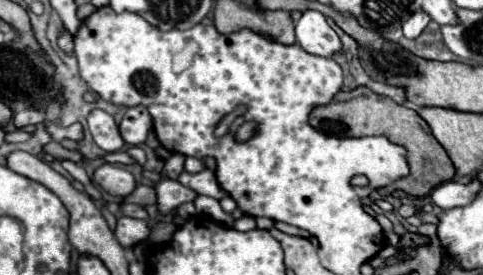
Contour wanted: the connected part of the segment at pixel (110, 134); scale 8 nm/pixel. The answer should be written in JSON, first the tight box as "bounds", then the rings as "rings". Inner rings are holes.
{"bounds":[87,109,123,153],"rings":[[[95,109],[87,117],[87,125],[89,125],[89,131],[91,131],[95,143],[103,151],[111,153],[111,151],[117,151],[117,149],[123,147],[123,137],[119,133],[119,127],[117,127],[115,119],[109,113],[105,113],[101,109]]]}

